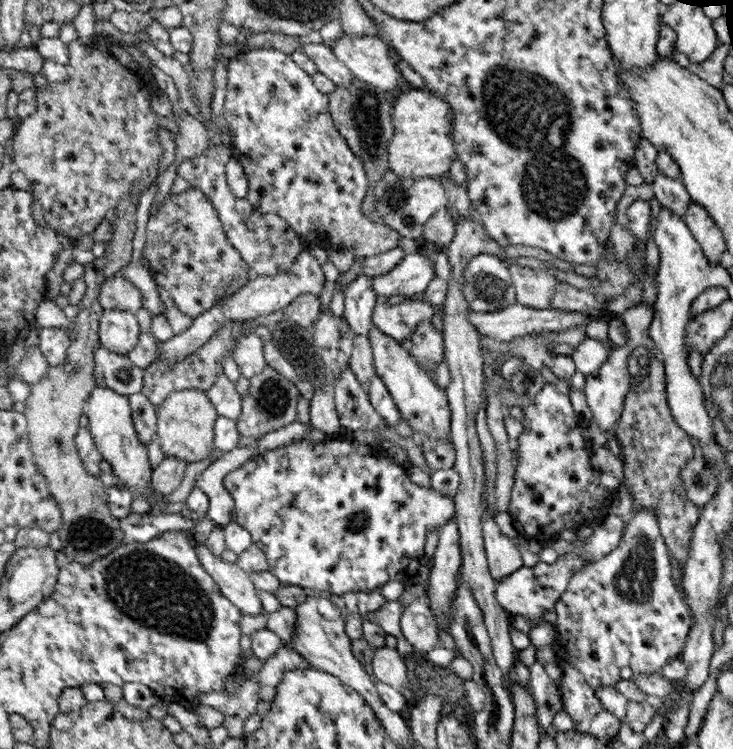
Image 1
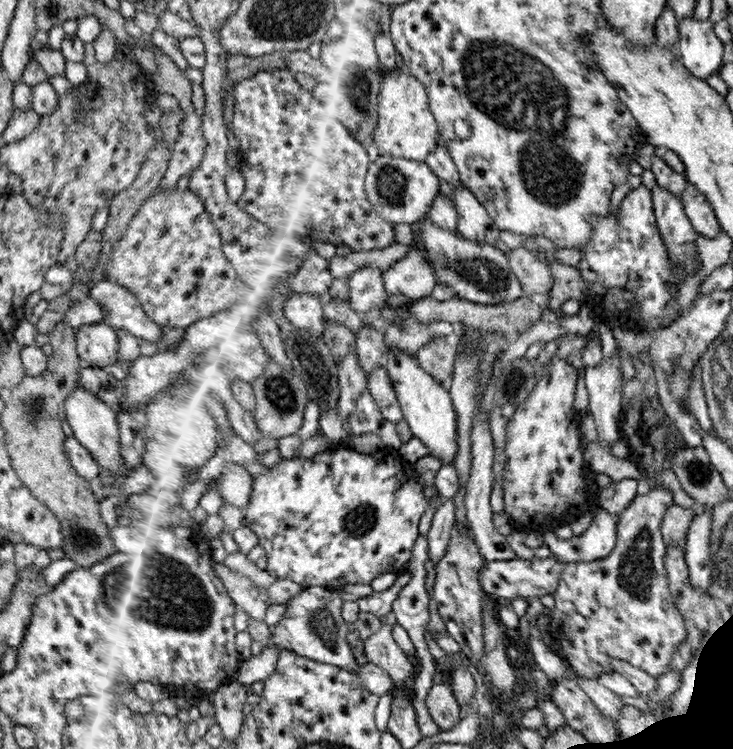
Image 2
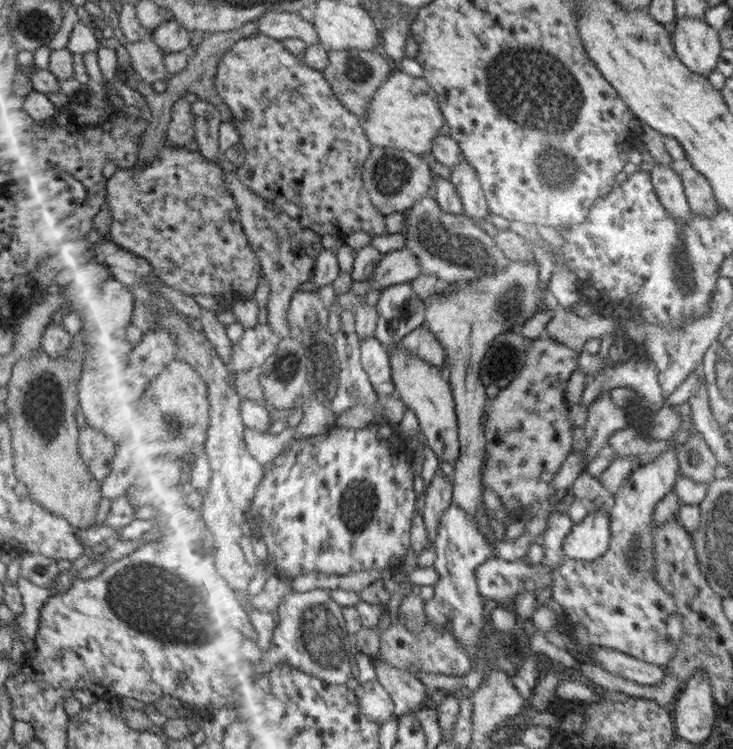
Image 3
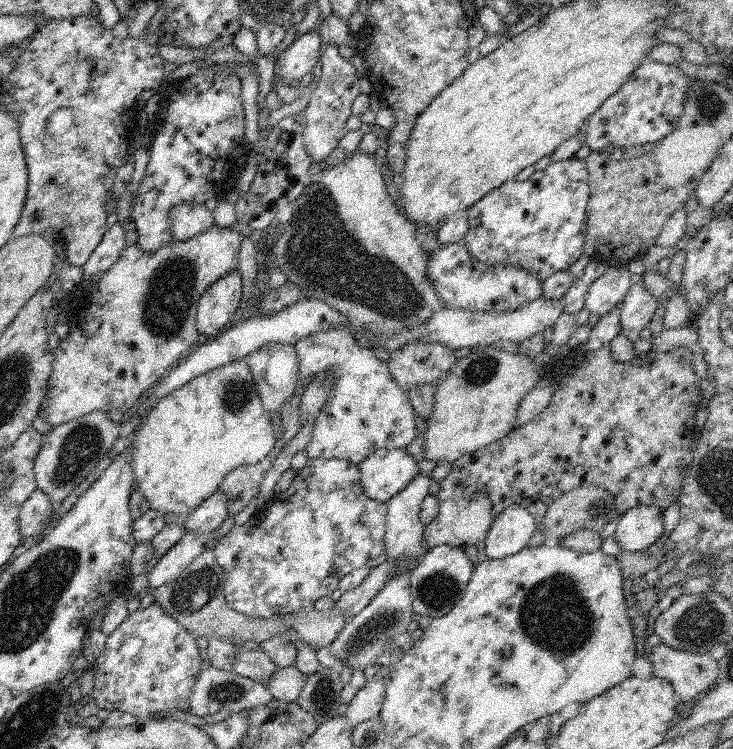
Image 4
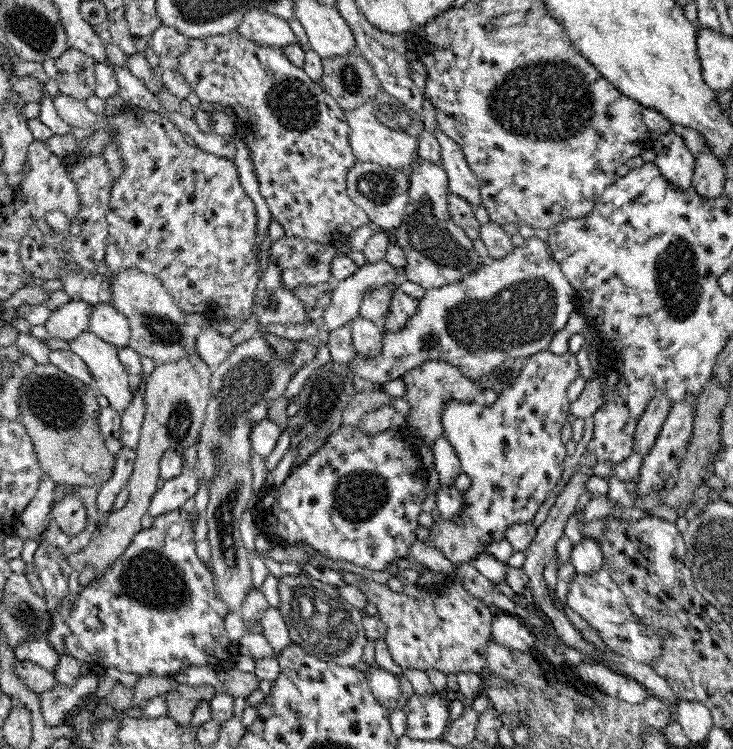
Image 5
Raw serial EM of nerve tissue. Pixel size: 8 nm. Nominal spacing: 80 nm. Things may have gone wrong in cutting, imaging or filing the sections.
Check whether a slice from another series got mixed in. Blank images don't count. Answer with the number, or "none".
4

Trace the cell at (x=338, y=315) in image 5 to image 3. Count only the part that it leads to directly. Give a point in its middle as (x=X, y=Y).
(x=400, y=267)

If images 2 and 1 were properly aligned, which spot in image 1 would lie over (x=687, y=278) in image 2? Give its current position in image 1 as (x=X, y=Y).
(x=689, y=293)

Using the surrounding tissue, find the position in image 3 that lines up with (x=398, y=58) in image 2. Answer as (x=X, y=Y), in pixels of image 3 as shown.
(x=411, y=59)

